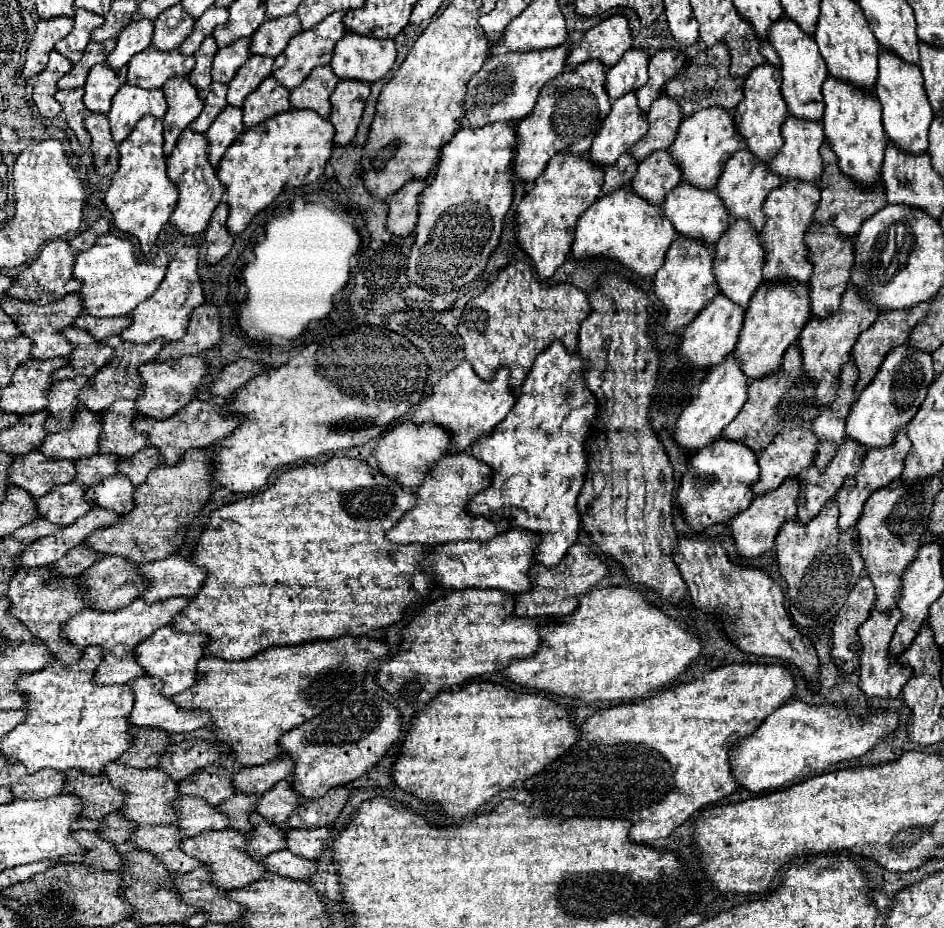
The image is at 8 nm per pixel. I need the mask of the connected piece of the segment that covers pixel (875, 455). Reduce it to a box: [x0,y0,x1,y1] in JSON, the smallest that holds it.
[836,426,910,528]

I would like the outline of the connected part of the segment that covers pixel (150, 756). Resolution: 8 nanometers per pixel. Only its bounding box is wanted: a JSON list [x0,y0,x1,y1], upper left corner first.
[120,726,170,768]

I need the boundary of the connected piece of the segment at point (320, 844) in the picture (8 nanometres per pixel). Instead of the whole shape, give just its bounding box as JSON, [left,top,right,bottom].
[286,828,332,860]

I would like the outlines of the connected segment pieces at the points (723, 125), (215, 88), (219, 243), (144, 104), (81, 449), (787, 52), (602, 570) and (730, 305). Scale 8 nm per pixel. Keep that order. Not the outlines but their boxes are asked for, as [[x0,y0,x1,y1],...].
[[670,106,744,188],[190,82,228,132],[206,202,234,264],[108,84,168,142],[40,406,100,460],[768,16,828,120],[516,544,610,618],[678,294,746,366]]

